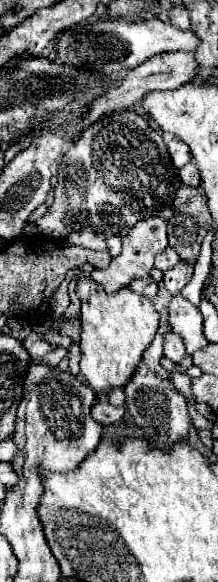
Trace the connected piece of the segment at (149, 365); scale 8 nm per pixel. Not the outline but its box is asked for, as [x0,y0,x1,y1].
[125,333,193,451]

